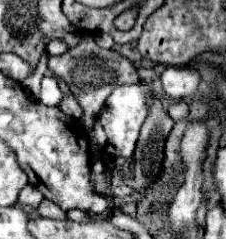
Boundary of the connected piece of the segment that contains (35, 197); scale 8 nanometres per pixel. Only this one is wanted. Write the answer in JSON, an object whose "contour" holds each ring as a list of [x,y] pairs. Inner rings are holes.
{"contour":[[[28,183],[26,187],[22,187],[22,191],[20,191],[20,195],[18,195],[18,203],[30,205],[32,209],[36,209],[40,201],[42,201],[42,193],[40,193],[36,187],[32,187],[30,183]]]}

